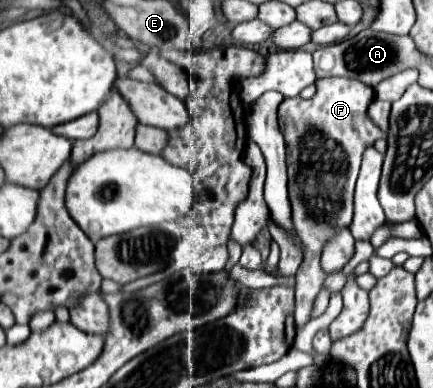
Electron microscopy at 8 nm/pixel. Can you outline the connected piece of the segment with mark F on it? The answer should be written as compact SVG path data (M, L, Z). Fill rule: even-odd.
M324 77L316 79L316 93L312 99L290 97L280 103L278 125L286 139L292 219L300 239L306 243L304 267L300 267L294 287L298 325L310 319L314 297L326 281L326 275L320 271L320 253L324 241L352 223L352 197L364 147L374 145L374 141L380 137L386 139L386 133L382 133L366 113L372 99L372 87L356 79Z

